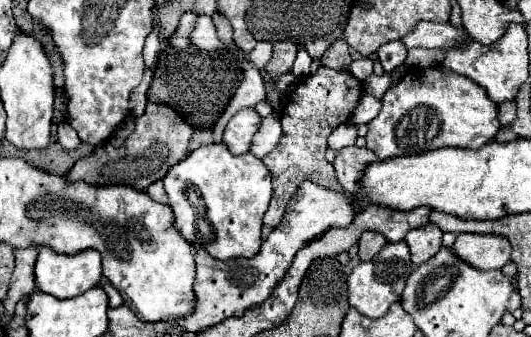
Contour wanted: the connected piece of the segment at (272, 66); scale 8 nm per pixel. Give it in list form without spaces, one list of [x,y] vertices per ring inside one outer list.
[[[273,43],[273,55],[267,61],[265,71],[271,77],[279,77],[283,73],[289,73],[295,57],[297,57],[297,47],[293,43]]]

